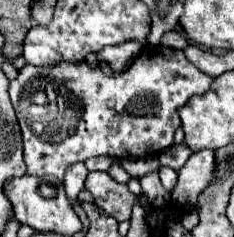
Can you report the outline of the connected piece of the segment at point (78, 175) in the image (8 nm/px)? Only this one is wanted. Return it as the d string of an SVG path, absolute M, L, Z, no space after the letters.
M77 163L77 165L73 165L73 167L69 167L67 169L67 173L65 173L65 179L63 179L63 185L65 185L65 193L67 193L67 197L73 201L77 195L79 195L79 191L83 189L83 183L85 183L85 177L87 177L87 167L83 165L83 163Z

